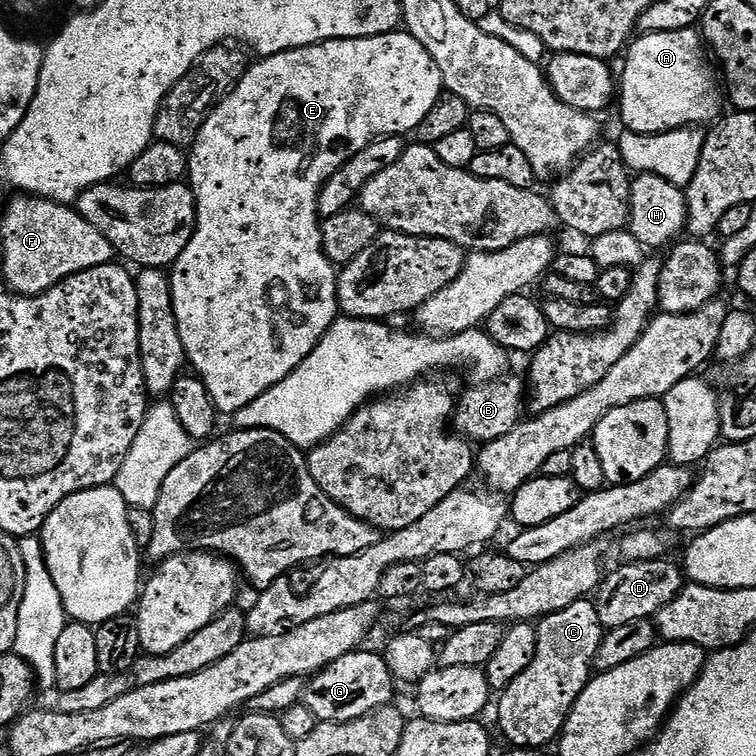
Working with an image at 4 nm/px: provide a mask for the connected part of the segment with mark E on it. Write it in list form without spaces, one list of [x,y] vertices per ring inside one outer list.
[[[397,30],[381,36],[327,40],[321,44],[292,48],[282,54],[257,59],[236,83],[235,88],[212,109],[188,156],[186,180],[196,199],[196,229],[190,242],[186,242],[186,250],[182,250],[182,254],[178,254],[178,258],[172,263],[170,279],[174,318],[178,322],[178,338],[182,338],[187,363],[196,367],[195,375],[205,384],[217,413],[235,414],[242,410],[242,406],[250,406],[254,398],[266,394],[266,390],[278,386],[282,378],[291,374],[315,350],[320,339],[328,333],[330,326],[338,318],[338,268],[324,252],[320,233],[322,221],[318,214],[318,194],[322,186],[326,186],[330,174],[338,174],[338,170],[342,170],[342,166],[346,166],[346,162],[350,162],[350,158],[354,158],[358,150],[366,150],[366,146],[384,136],[407,137],[415,133],[416,128],[434,110],[445,92],[442,70],[438,70],[426,46],[422,46],[422,42],[418,42],[418,38],[414,38],[407,30]]]

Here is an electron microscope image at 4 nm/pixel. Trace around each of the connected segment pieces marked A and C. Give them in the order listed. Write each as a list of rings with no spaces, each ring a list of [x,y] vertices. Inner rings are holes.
[[[696,28],[678,30],[674,34],[637,35],[627,49],[627,56],[624,76],[622,72],[618,80],[618,108],[620,104],[620,116],[624,119],[623,127],[627,131],[643,136],[657,136],[660,132],[673,132],[676,128],[711,125],[721,115],[722,84],[701,33]]]
[[[588,598],[550,613],[536,624],[538,650],[534,650],[534,662],[530,662],[527,670],[522,670],[522,674],[518,674],[498,696],[500,705],[496,708],[496,716],[513,749],[543,750],[563,732],[574,702],[578,702],[578,694],[582,694],[594,675],[598,646],[605,631],[595,603]]]

